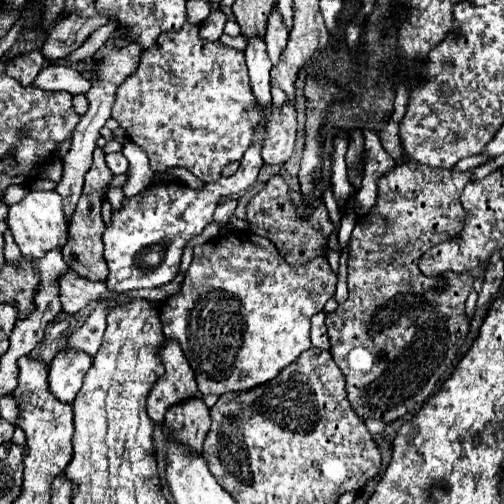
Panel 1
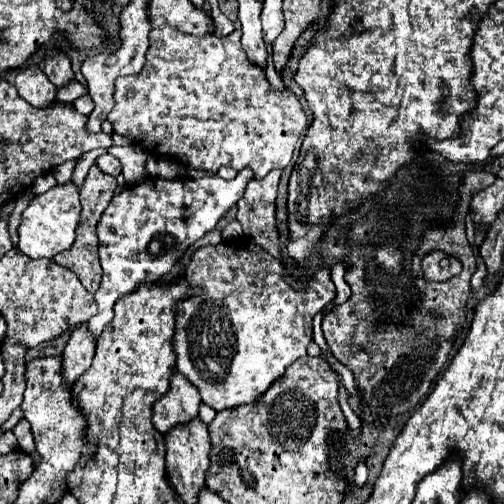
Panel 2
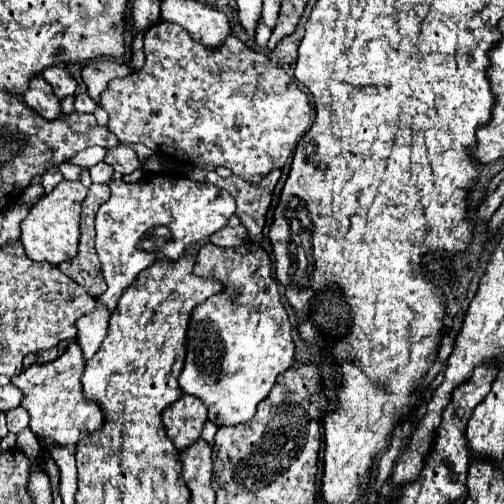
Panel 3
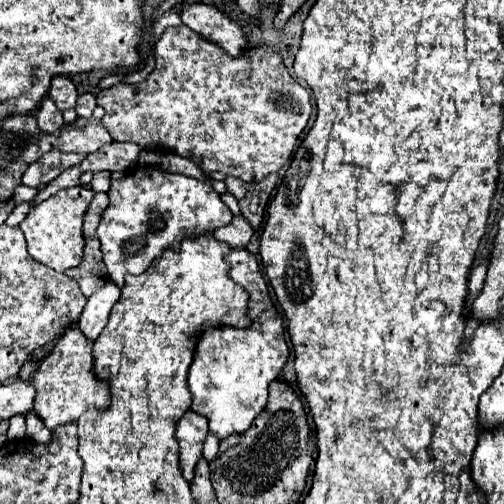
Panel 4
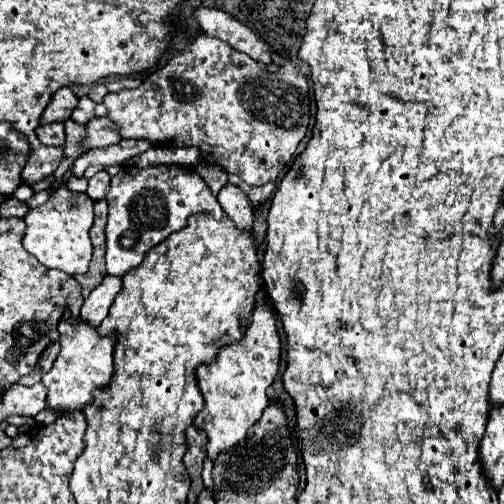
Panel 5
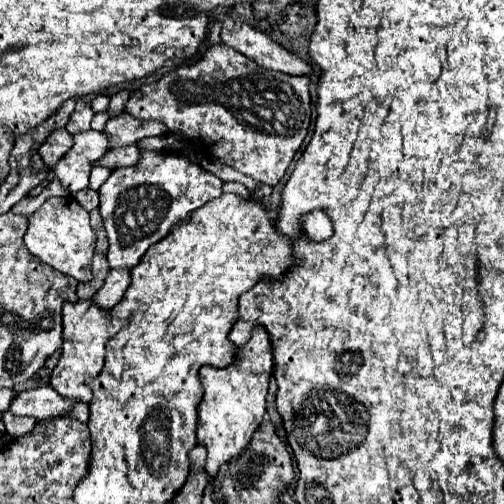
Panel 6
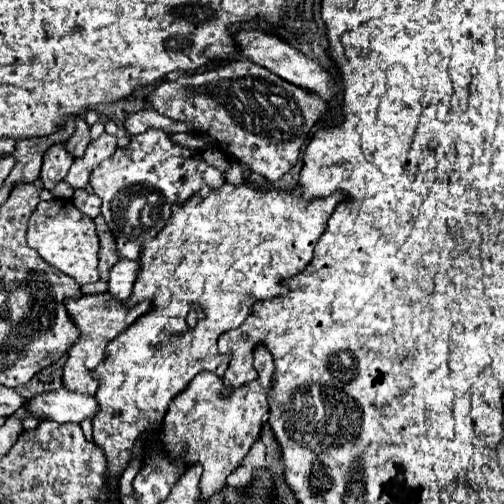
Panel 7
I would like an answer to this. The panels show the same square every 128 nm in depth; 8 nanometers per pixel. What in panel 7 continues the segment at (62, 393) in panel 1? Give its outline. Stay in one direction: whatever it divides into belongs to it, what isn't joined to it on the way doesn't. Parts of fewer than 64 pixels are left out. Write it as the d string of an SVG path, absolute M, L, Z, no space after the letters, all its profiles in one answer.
M120 258L116 266L112 266L110 270L110 280L108 280L108 292L116 298L116 300L128 300L130 292L132 292L132 286L136 282L136 276L138 276L138 270L140 270L140 264L138 262L132 262L132 260L124 260Z

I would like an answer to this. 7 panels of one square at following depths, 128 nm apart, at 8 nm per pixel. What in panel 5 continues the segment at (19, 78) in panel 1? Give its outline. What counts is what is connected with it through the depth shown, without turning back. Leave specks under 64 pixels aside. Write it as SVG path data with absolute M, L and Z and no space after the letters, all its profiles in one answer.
M60 122L40 126L36 130L36 134L44 146L62 146L64 144L64 124L60 124Z

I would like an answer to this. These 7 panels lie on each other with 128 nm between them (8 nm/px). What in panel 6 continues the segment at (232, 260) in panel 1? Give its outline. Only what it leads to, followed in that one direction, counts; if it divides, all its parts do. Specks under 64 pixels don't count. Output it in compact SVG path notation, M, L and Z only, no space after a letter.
M258 326L252 332L250 342L240 350L238 358L228 368L200 370L204 396L198 406L196 442L206 446L208 450L206 472L212 480L218 476L220 464L228 462L230 458L244 452L244 448L248 448L252 434L262 424L262 418L266 414L266 394L268 394L268 382L272 376L272 366L274 362L272 362L268 332L262 326Z

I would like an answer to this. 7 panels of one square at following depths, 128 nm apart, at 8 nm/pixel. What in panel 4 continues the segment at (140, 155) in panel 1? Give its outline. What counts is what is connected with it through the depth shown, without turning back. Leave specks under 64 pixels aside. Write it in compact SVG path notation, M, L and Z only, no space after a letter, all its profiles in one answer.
M52 150L52 154L44 154L40 160L36 160L34 164L28 166L22 182L26 186L40 188L40 184L52 182L56 176L60 176L60 172L64 172L70 166L80 164L82 160L84 160L84 156L80 156L80 154L66 154L66 152Z

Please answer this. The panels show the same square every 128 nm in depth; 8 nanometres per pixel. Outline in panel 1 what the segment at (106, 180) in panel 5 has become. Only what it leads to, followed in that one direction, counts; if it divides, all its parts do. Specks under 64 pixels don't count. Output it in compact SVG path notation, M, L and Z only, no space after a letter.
M122 152L106 154L106 164L114 174L124 174L128 170L128 160L122 156Z

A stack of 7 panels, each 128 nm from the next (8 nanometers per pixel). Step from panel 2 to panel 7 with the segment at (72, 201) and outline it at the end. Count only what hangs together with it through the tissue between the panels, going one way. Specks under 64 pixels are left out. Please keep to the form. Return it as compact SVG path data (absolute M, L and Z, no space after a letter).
M50 200L50 202L40 202L36 212L30 216L30 226L28 226L28 244L34 248L48 264L58 268L60 272L68 274L74 278L80 286L88 282L98 280L98 234L96 234L96 224L92 218L84 216L72 200Z

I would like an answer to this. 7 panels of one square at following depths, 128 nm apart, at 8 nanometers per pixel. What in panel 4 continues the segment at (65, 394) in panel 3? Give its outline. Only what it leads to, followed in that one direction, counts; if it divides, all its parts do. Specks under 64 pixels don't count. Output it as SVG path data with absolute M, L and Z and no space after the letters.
M68 328L64 338L56 342L52 352L40 362L38 372L30 380L36 388L36 402L34 412L42 418L48 428L56 428L60 424L68 424L78 420L88 408L108 408L110 402L110 388L108 380L102 380L94 374L94 356L92 356L92 342L78 328Z

